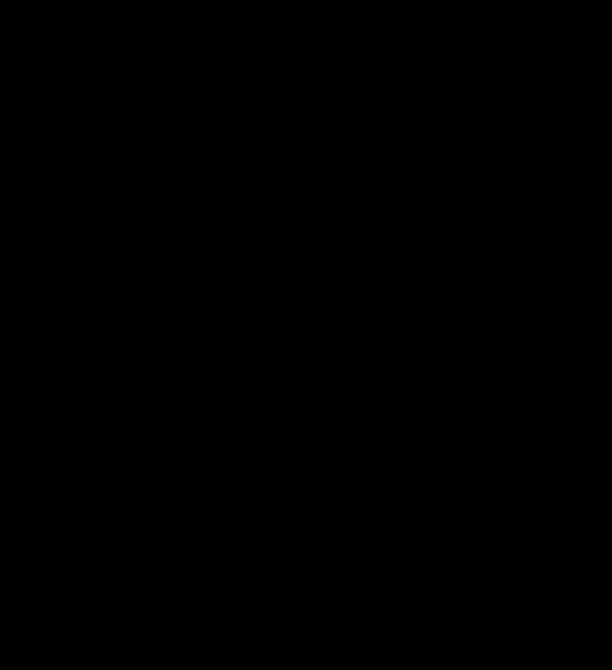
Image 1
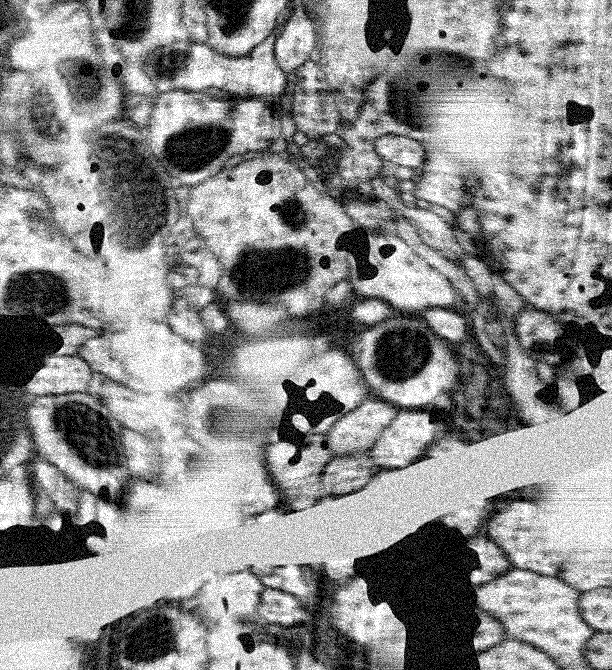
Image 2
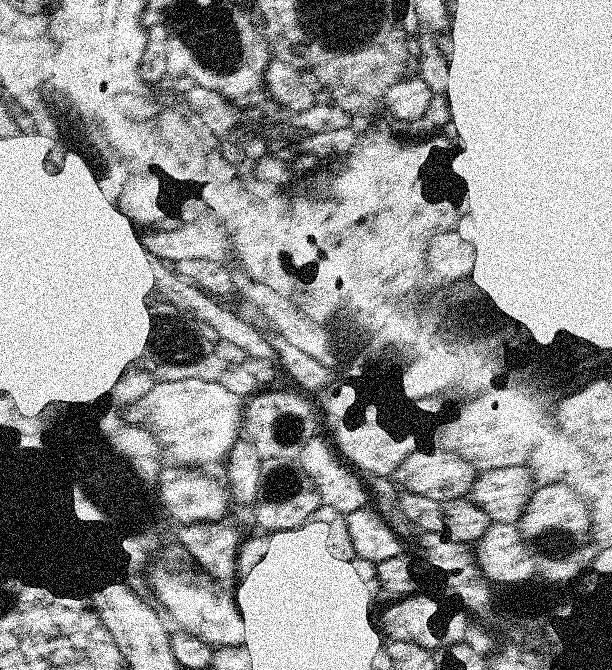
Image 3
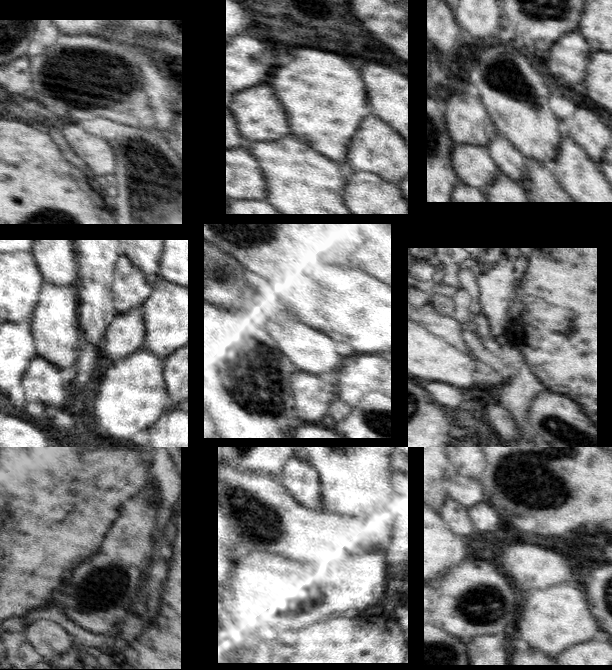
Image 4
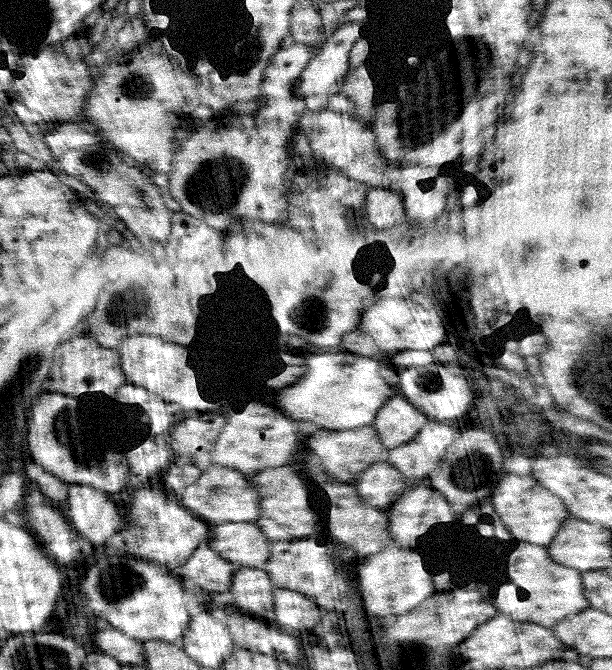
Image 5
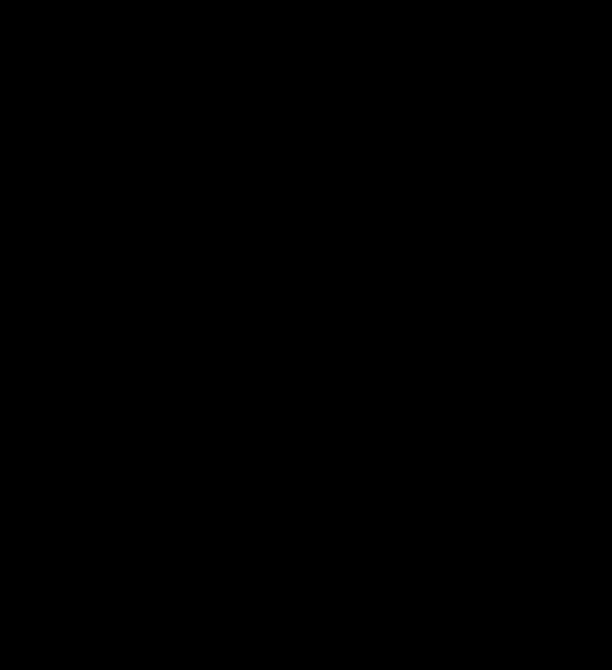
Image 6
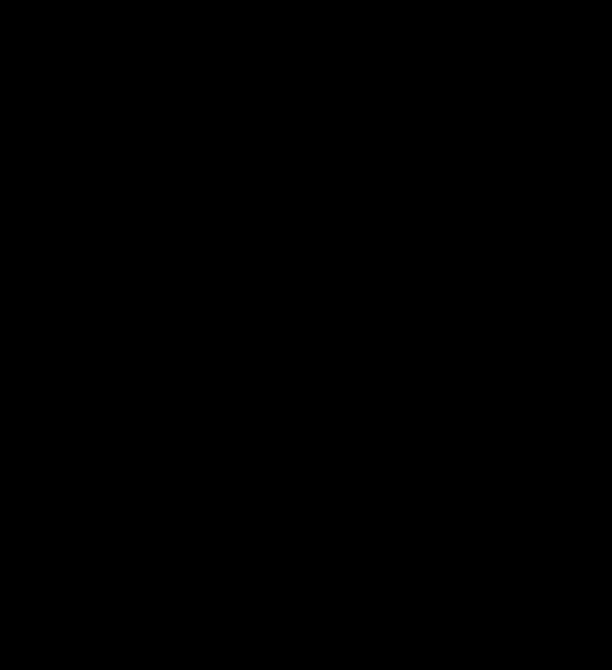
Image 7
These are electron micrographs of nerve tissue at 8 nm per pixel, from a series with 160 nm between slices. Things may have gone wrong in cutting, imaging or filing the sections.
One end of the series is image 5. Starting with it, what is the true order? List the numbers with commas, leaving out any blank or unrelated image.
5, 2, 4, 3

